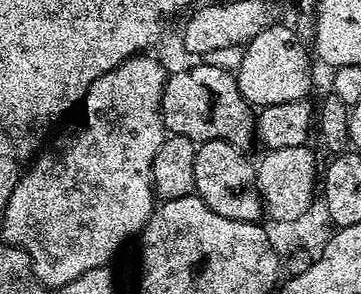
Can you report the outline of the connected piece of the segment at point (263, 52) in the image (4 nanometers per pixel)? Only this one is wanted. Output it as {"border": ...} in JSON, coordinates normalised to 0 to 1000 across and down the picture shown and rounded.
{"border":[[[748,85],[693,133],[673,160],[665,218],[648,241],[670,327],[701,367],[853,333],[864,303],[861,238],[870,211],[856,160],[834,139],[806,85],[776,85]]]}

